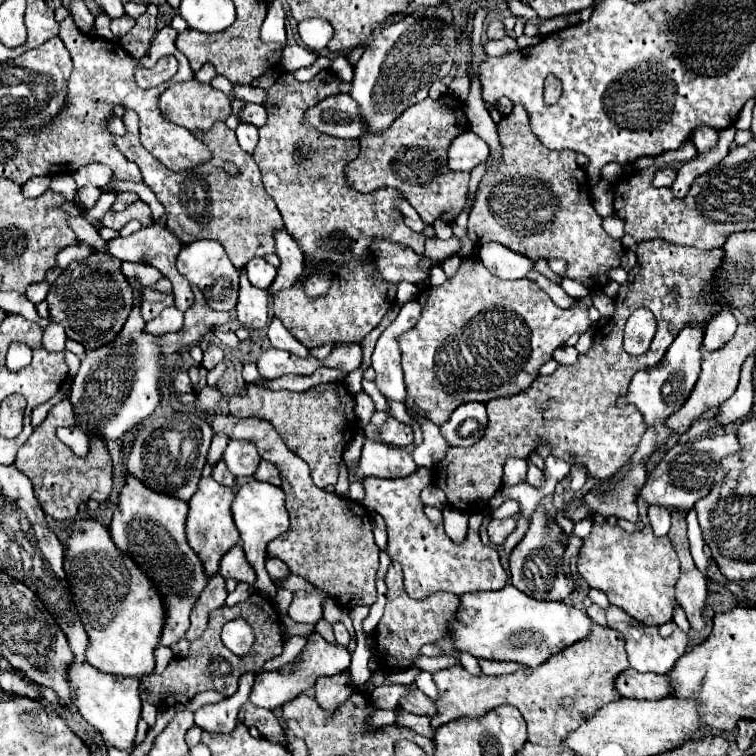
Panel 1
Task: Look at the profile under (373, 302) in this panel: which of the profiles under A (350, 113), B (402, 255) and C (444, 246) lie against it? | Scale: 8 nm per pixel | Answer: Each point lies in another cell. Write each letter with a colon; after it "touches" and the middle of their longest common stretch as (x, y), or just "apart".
A: touches (323, 131)
B: touches (394, 243)
C: touches (424, 245)

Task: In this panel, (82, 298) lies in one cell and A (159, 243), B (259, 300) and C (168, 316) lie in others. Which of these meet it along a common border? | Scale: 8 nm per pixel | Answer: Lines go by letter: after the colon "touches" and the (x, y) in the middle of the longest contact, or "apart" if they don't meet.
A: touches (114, 257)
B: apart
C: apart

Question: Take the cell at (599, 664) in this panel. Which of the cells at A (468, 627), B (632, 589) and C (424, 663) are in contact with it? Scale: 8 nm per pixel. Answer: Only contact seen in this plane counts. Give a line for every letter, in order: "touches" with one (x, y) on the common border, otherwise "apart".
A: touches (563, 649)
B: apart
C: touches (446, 667)

